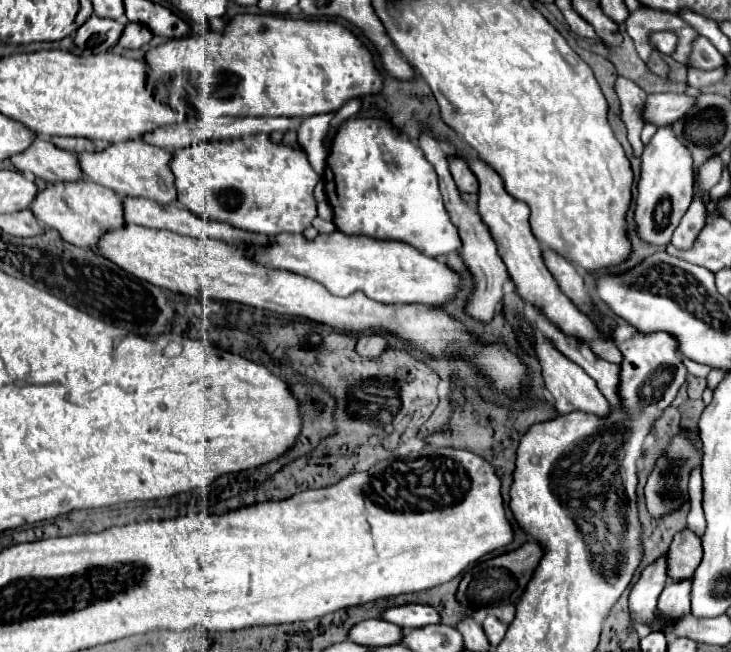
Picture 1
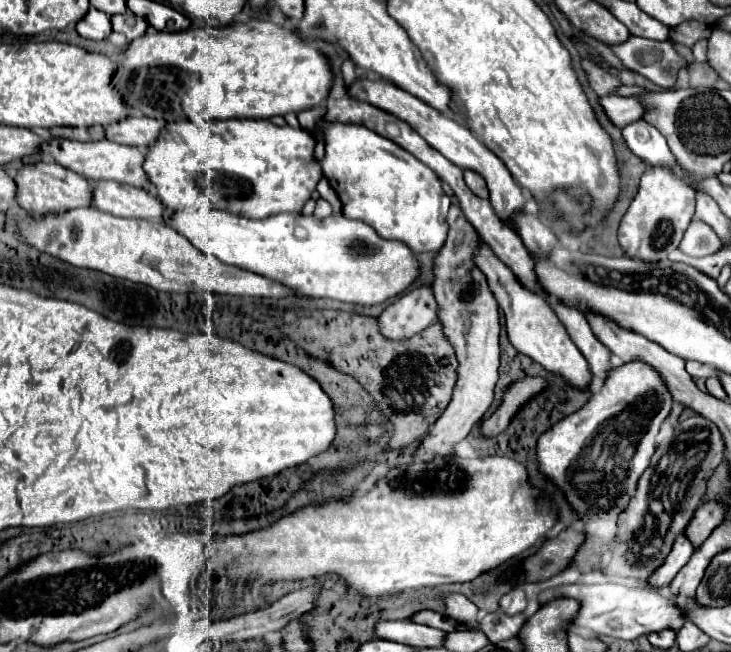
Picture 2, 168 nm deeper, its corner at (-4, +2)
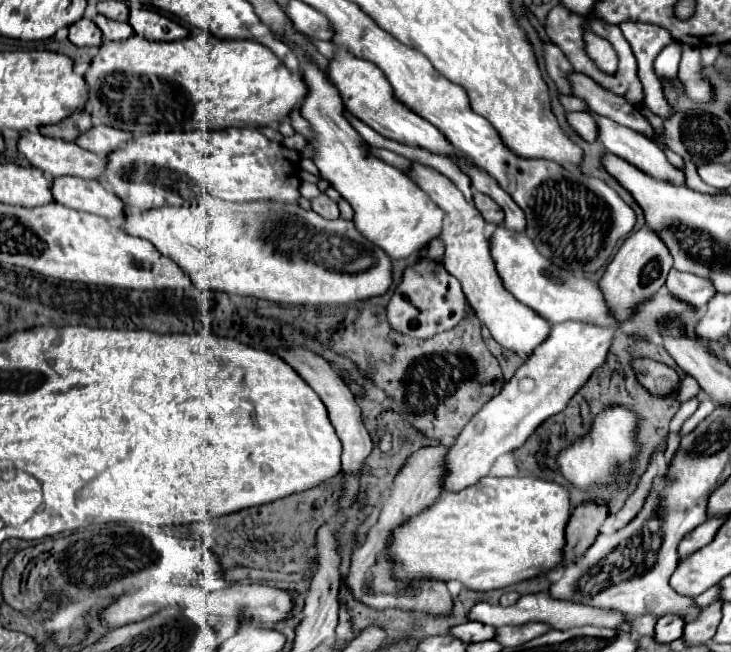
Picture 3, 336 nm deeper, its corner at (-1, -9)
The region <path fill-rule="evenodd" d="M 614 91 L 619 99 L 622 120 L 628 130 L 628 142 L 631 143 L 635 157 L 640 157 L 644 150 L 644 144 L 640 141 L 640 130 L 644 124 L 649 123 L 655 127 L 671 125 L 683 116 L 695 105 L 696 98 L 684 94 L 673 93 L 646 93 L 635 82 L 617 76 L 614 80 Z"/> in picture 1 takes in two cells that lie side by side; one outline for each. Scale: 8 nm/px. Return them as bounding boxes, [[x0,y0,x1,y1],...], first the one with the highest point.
[[614,76,647,157],[641,93,696,127]]

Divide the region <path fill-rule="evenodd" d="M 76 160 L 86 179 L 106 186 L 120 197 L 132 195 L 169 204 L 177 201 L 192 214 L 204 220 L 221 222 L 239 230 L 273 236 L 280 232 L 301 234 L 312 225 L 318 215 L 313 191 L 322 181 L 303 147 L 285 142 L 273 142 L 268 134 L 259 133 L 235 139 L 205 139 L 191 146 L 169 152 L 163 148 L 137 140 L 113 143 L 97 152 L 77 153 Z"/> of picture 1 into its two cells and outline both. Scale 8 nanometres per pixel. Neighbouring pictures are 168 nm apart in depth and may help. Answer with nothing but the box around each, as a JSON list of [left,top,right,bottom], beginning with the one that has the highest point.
[[170,133,322,236],[76,140,176,204]]

